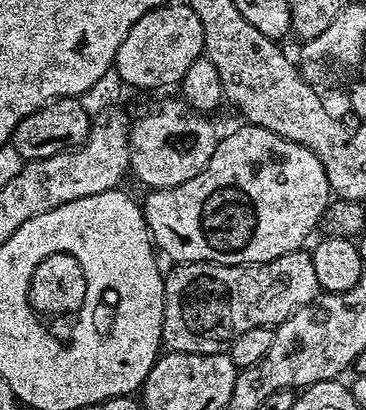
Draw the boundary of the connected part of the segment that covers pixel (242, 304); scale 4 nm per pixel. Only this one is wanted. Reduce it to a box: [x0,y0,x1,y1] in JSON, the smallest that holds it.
[161,252,322,353]

